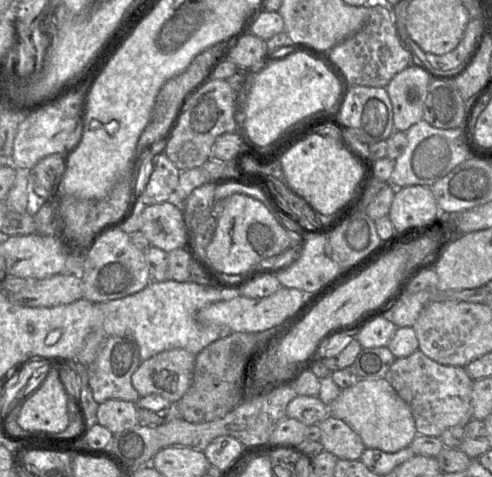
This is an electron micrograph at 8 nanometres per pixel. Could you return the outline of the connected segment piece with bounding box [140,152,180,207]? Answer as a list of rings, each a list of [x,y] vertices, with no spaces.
[[[165,152],[155,155],[155,167],[140,199],[141,207],[151,206],[173,198],[180,171]]]

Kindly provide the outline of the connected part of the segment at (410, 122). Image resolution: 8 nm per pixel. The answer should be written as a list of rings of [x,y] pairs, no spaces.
[[[413,64],[391,79],[386,89],[392,104],[395,131],[405,132],[423,119],[430,82],[427,73]]]

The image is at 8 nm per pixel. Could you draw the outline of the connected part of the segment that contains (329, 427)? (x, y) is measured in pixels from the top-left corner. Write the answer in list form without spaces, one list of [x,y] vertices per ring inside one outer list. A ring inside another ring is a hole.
[[[329,414],[319,424],[324,450],[338,459],[360,460],[366,449],[361,437],[343,420]]]

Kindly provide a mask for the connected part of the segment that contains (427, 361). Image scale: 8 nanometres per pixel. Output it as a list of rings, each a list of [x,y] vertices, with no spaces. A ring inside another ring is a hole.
[[[417,350],[407,357],[396,358],[385,379],[409,405],[418,434],[439,437],[445,429],[465,426],[473,419],[474,381],[464,367],[441,365]]]

